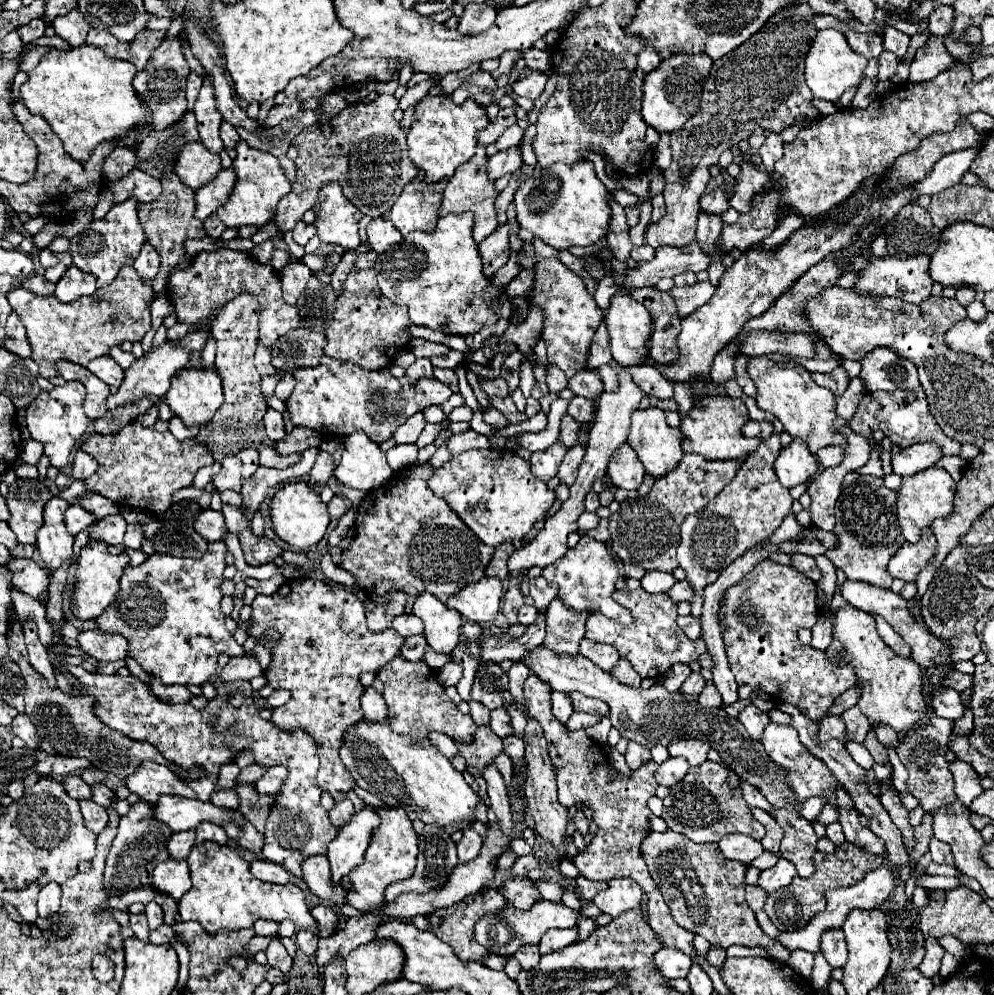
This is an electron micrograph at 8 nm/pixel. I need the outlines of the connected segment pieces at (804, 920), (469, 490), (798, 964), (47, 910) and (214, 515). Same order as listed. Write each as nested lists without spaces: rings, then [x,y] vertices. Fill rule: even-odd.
[[[845,841],[843,845],[839,845],[835,849],[835,853],[817,851],[813,855],[815,873],[811,877],[807,877],[807,879],[795,877],[789,887],[773,891],[767,897],[767,901],[773,901],[773,923],[781,931],[797,931],[797,929],[805,927],[811,921],[811,917],[815,917],[817,913],[821,913],[825,909],[825,891],[857,883],[859,879],[863,879],[865,873],[877,869],[883,861],[885,861],[883,855],[875,855],[871,851],[863,851],[863,847],[859,847],[859,845],[851,843],[851,841]]]
[[[511,449],[465,451],[453,455],[449,463],[431,475],[429,487],[449,503],[483,543],[491,547],[527,535],[537,521],[547,517],[557,499],[543,481],[533,477],[529,463]]]
[[[795,949],[789,957],[789,967],[793,967],[793,971],[797,971],[799,975],[803,975],[805,979],[809,979],[809,971],[813,965],[813,953],[803,951],[803,949]]]
[[[49,883],[39,893],[39,917],[49,917],[53,911],[59,909],[61,899],[61,885]]]
[[[207,509],[197,517],[197,531],[209,541],[225,541],[225,535],[229,533],[223,513],[213,509]]]

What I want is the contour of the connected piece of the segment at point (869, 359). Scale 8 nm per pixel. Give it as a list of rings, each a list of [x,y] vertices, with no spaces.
[[[877,347],[861,359],[861,379],[867,391],[915,391],[921,387],[915,365],[893,353],[889,347]]]

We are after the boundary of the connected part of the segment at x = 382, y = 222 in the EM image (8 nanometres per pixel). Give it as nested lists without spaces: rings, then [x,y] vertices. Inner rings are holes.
[[[373,219],[367,225],[367,237],[369,237],[369,245],[375,253],[383,253],[387,247],[397,245],[401,241],[401,233],[393,227],[393,223],[389,223],[387,219]]]

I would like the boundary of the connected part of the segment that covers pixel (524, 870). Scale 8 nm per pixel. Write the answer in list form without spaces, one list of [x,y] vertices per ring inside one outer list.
[[[531,853],[531,855],[525,855],[525,857],[519,857],[513,867],[509,869],[509,875],[511,877],[527,877],[527,873],[537,867],[537,857]]]

